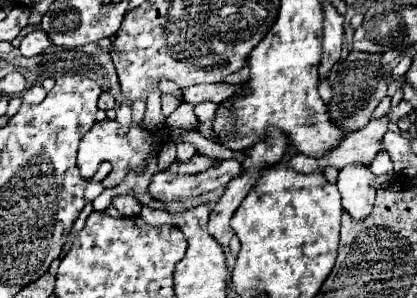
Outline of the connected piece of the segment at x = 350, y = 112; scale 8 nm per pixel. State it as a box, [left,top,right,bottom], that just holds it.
[326,51,388,135]

